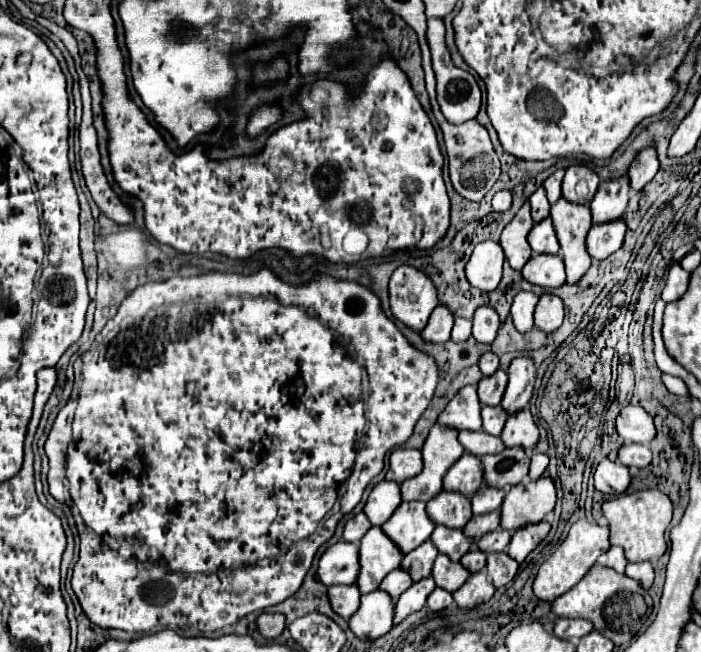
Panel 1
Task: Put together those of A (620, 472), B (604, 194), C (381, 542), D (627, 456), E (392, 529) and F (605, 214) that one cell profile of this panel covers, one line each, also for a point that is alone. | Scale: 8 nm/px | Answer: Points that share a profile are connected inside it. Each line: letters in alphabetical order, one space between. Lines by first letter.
A
B F
C
D
E

